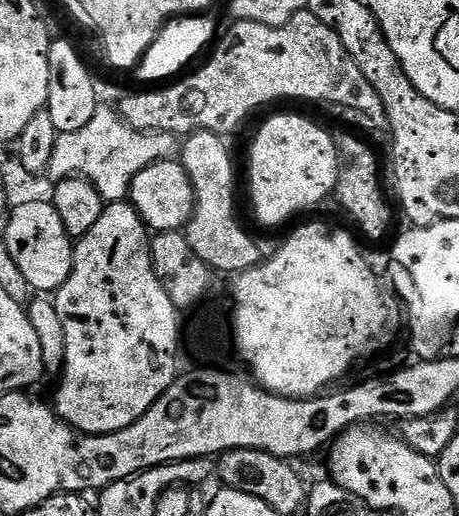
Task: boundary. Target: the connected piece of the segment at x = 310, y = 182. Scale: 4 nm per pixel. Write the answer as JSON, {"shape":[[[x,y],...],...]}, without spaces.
{"shape":[[[279,113],[269,118],[251,145],[251,201],[255,204],[256,219],[263,225],[283,225],[290,217],[321,204],[334,194],[340,164],[334,136],[314,125],[309,118],[298,117],[295,113]]]}

